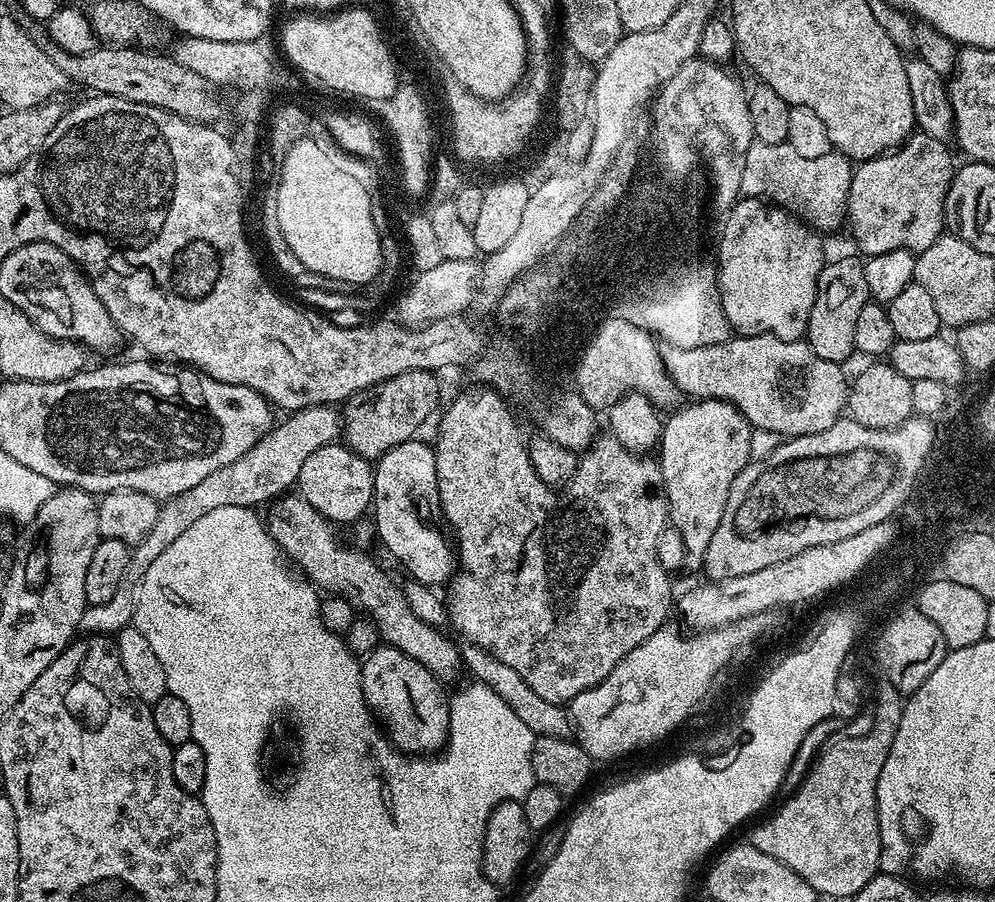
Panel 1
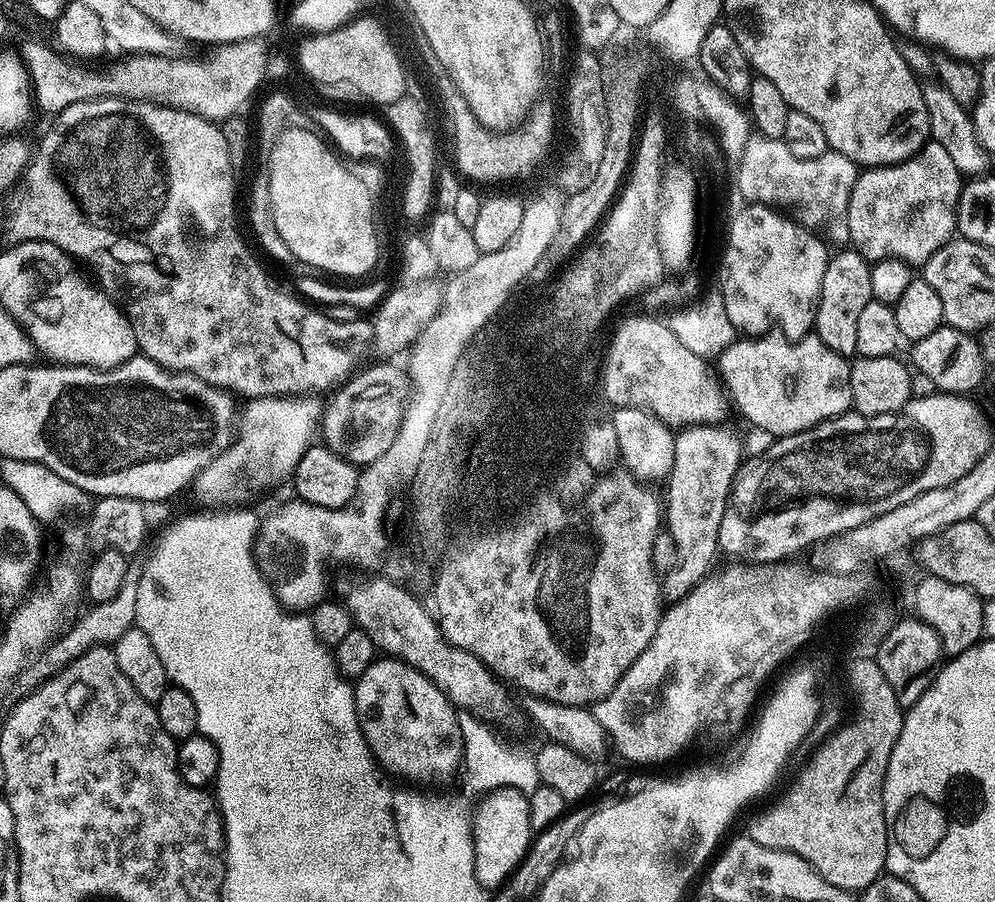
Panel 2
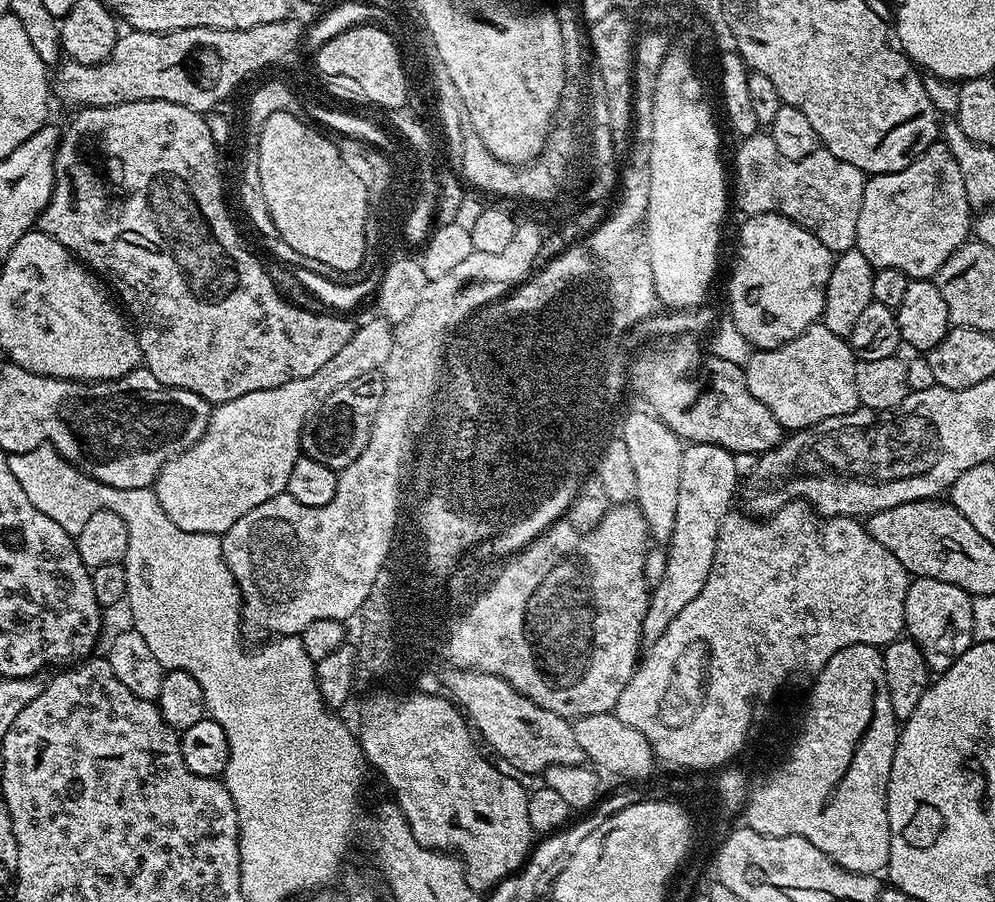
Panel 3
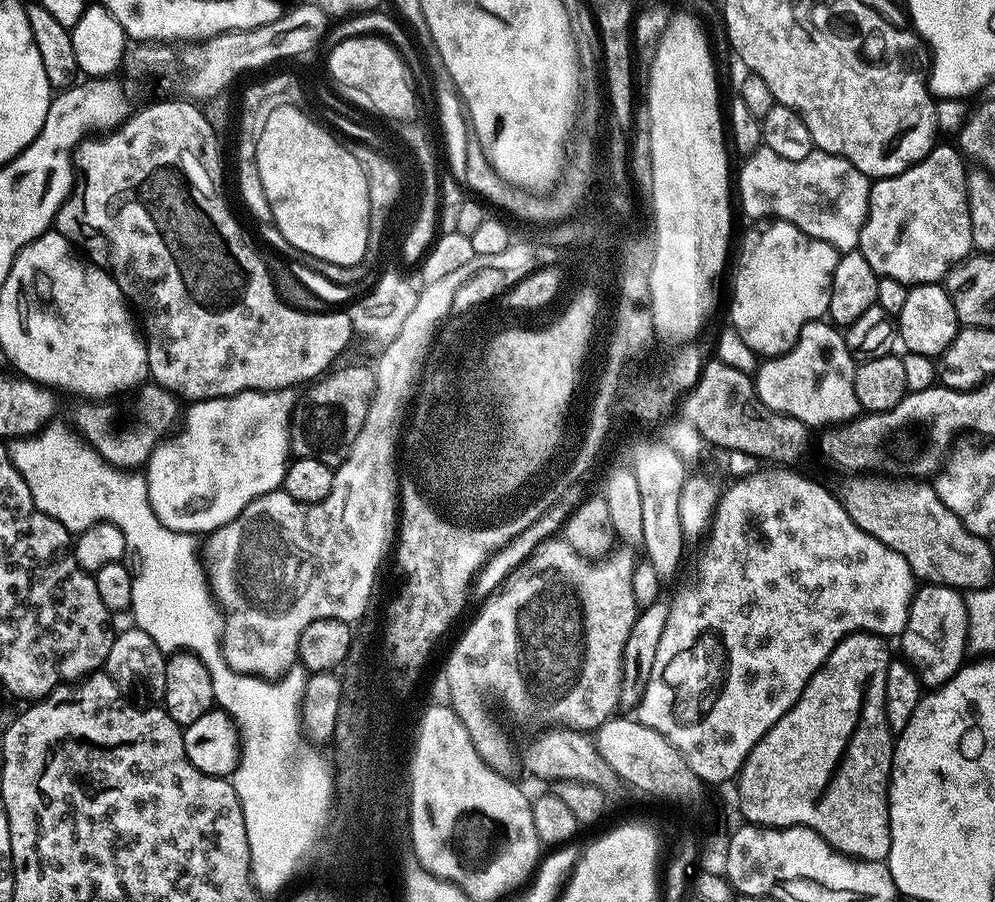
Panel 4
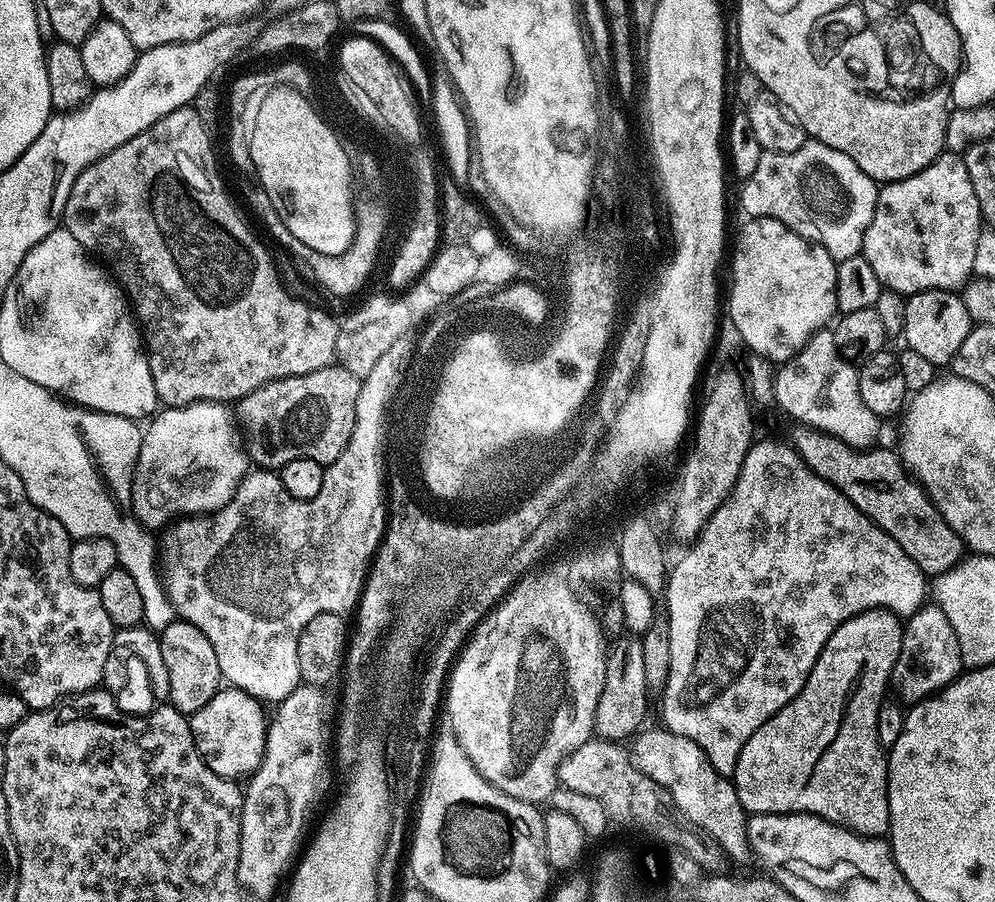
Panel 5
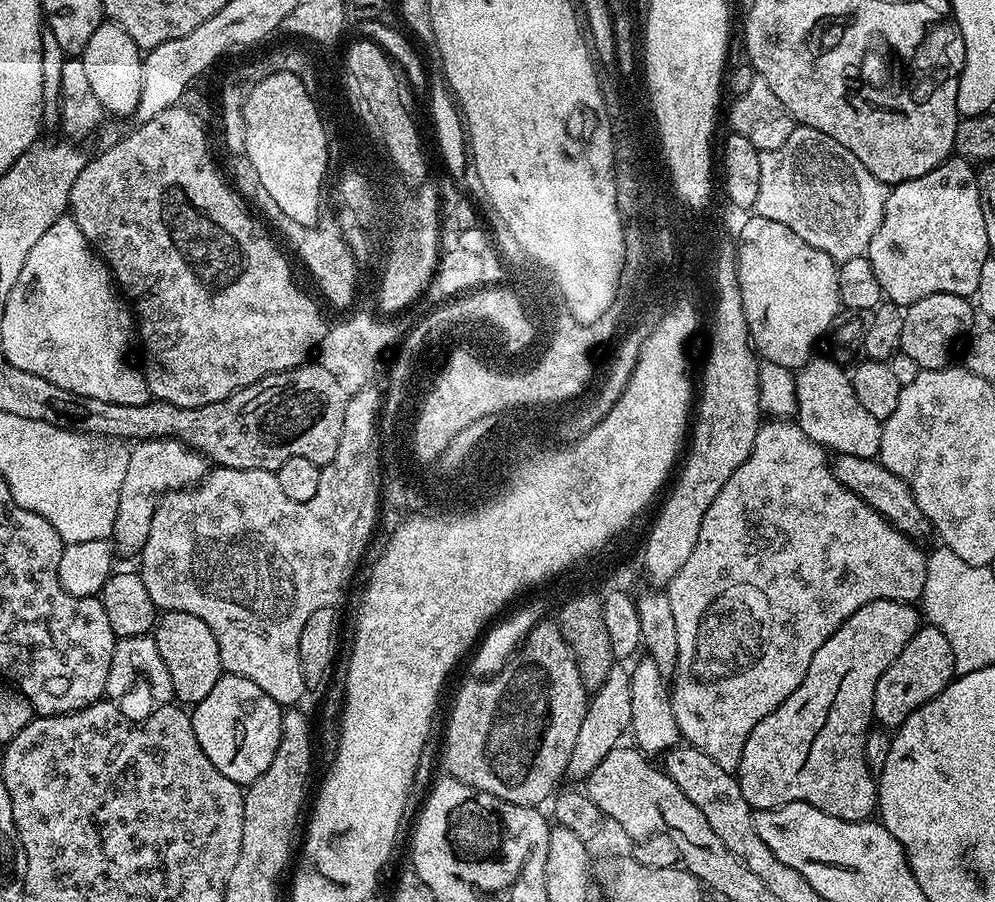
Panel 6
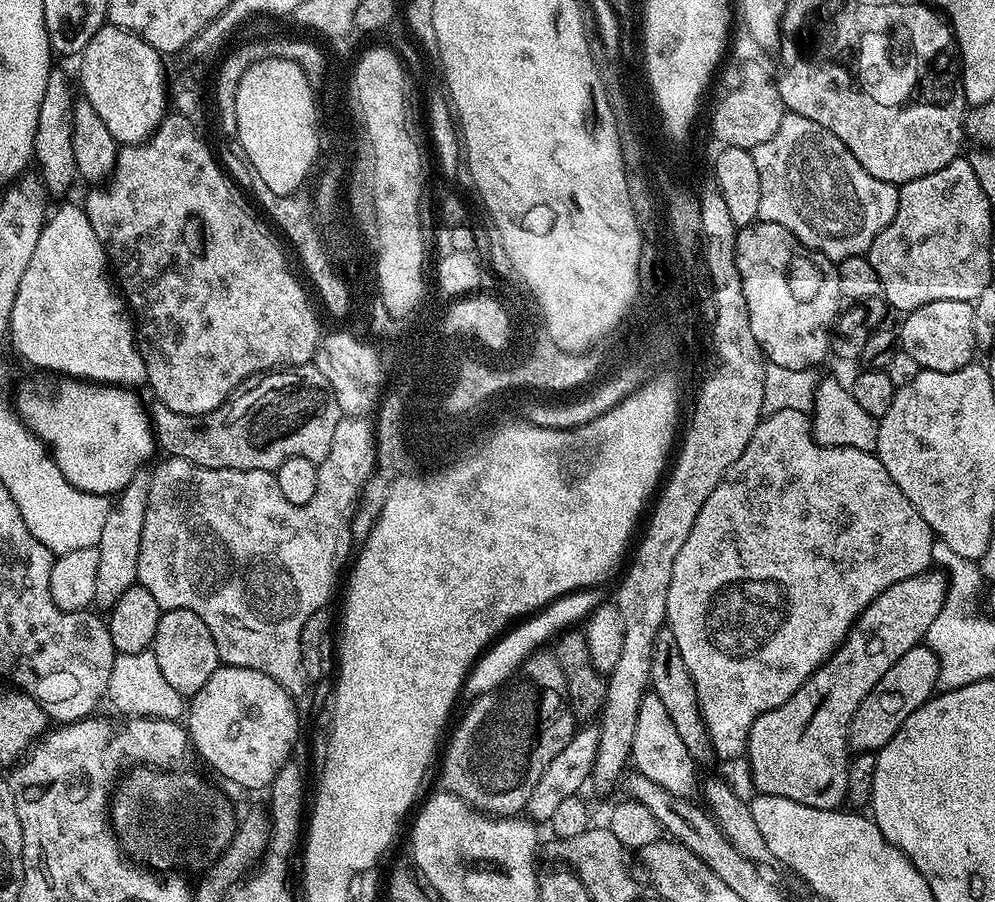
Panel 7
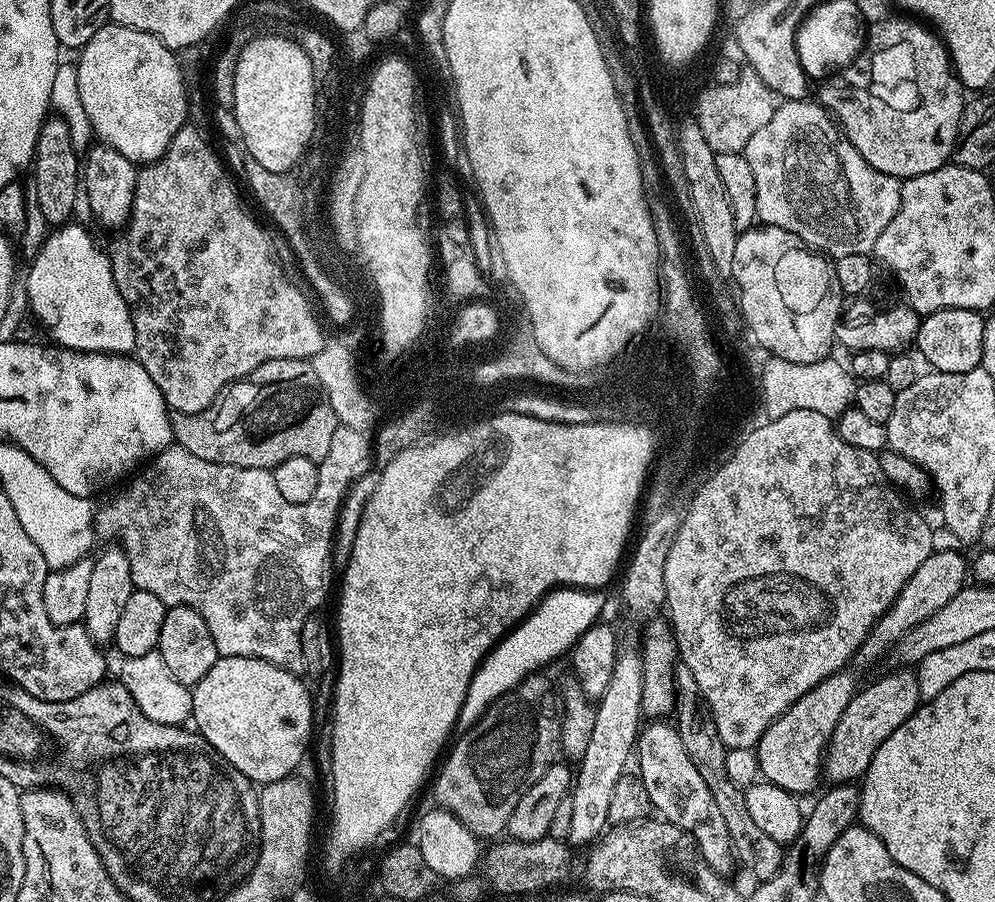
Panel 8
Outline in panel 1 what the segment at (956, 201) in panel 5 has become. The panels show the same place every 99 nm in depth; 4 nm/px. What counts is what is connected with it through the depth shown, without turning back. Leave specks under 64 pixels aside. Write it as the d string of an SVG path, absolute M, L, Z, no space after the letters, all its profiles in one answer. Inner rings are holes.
M917 131L909 135L895 150L859 161L855 165L848 195L847 227L852 227L852 236L865 257L883 252L886 248L910 248L919 250L931 244L945 227L944 196L952 181L954 163L945 141Z

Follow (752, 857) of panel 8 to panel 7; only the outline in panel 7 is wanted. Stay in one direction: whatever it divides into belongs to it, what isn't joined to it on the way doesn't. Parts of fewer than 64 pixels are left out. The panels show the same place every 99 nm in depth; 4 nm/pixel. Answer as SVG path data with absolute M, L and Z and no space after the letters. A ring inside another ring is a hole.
M667 626L658 630L658 638L654 638L654 662L650 662L649 680L651 689L665 705L676 727L676 731L688 754L696 764L702 765L715 759L713 744L710 742L709 731L706 730L705 720L698 706L697 690L694 688L690 672L686 670L686 661L682 659L682 650L674 639L674 630Z

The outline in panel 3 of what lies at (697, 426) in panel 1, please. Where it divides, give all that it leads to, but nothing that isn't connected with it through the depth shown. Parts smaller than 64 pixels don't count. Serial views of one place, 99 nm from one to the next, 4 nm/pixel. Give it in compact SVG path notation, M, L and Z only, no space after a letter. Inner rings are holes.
M689 443L683 449L673 534L666 544L666 574L662 574L662 582L651 589L646 618L642 618L640 639L645 645L651 646L658 642L658 638L666 634L666 626L670 626L670 622L678 618L678 613L687 604L694 602L698 594L702 594L702 586L706 586L706 578L714 562L718 530L733 507L732 495L738 492L736 460L733 453L717 444Z

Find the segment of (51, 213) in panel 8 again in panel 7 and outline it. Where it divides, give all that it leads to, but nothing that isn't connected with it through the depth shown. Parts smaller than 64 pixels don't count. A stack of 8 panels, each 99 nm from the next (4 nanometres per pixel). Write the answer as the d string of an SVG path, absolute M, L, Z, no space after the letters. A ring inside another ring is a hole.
M53 67L48 76L46 91L42 93L42 106L38 106L38 126L34 130L34 146L32 155L37 164L38 175L44 182L49 197L64 196L72 183L77 183L76 163L74 162L74 95L68 85L68 76L60 69Z

